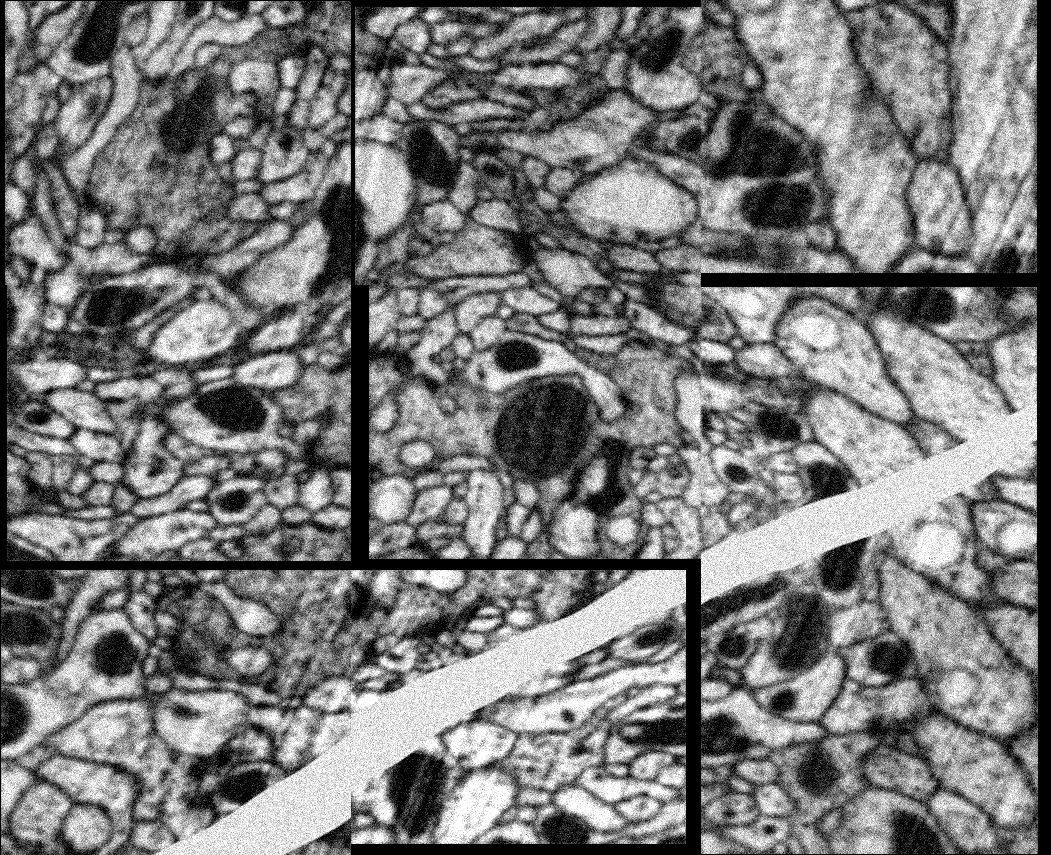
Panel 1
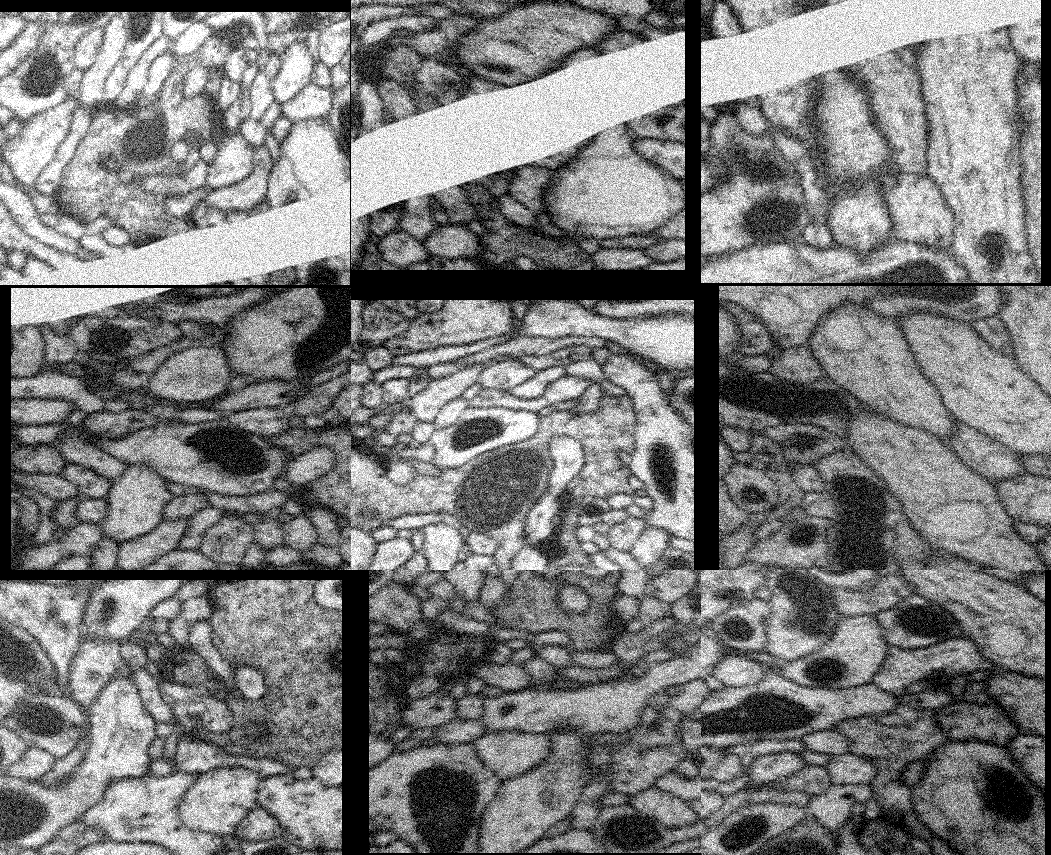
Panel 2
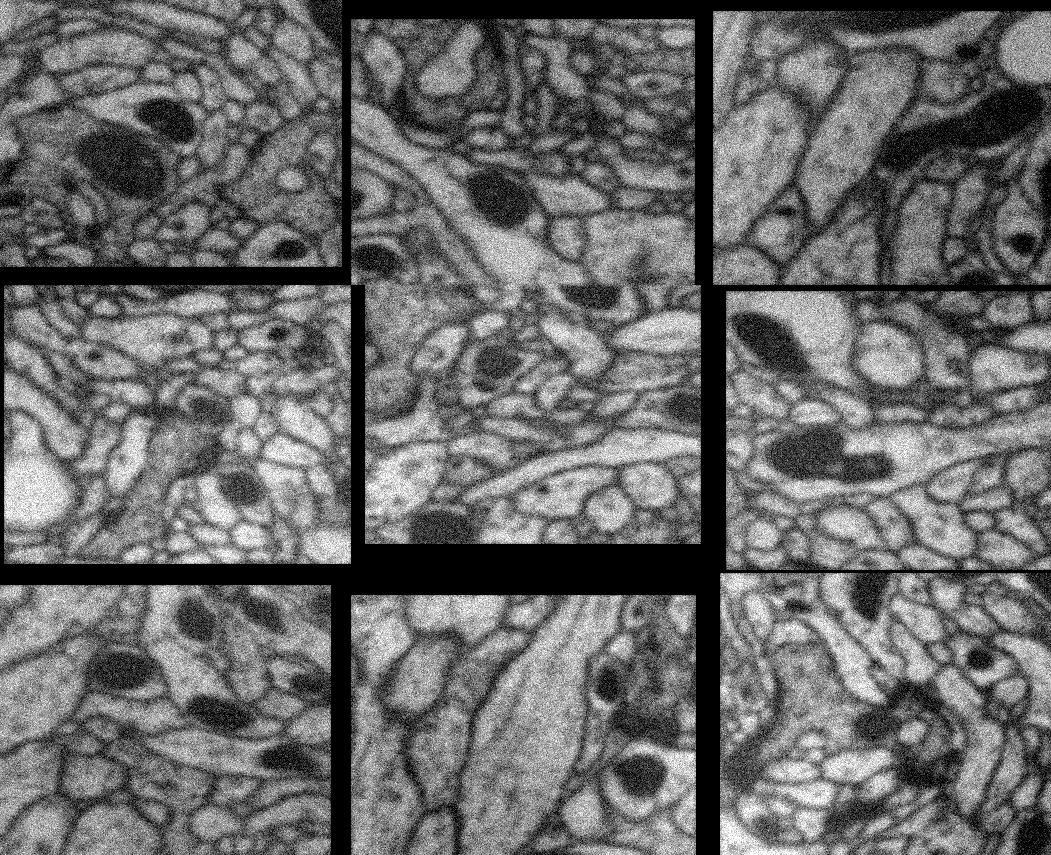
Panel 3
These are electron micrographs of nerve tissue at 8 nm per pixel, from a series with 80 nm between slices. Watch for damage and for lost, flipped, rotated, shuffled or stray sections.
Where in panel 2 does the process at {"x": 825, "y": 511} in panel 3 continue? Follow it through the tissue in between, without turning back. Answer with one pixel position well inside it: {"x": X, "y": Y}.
{"x": 205, "y": 518}

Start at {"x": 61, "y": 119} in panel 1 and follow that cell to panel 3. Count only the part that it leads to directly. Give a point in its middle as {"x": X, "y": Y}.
{"x": 979, "y": 761}

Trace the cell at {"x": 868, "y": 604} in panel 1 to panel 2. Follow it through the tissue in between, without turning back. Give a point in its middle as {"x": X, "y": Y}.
{"x": 892, "y": 588}

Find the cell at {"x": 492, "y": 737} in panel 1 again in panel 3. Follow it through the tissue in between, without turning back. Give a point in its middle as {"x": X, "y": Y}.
{"x": 566, "y": 236}

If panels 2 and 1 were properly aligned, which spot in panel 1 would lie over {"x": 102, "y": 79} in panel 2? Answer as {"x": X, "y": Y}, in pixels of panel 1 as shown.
{"x": 151, "y": 55}

